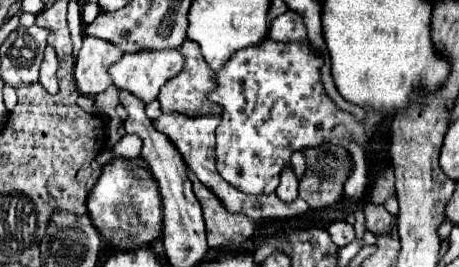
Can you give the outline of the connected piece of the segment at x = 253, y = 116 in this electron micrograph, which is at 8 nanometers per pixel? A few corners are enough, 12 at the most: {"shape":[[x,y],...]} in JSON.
{"shape":[[265,39],[231,57],[217,169],[273,193],[295,149],[365,145],[329,99],[309,45]]}

